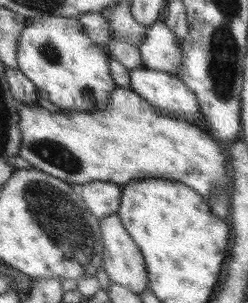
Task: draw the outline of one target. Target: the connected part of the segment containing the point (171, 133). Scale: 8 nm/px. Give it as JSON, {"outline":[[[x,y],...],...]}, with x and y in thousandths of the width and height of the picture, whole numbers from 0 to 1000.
{"outline":[[[464,287],[427,343],[415,360],[383,366],[258,360],[230,373],[157,347],[125,353],[77,340],[77,436],[89,459],[69,512],[133,541],[145,558],[290,614],[339,611],[383,594],[448,597],[492,614],[560,591],[653,587],[730,597],[819,653],[835,653],[859,617],[899,611],[899,624],[911,624],[923,617],[919,601],[931,607],[927,512],[875,462],[839,449],[815,419],[802,429],[754,399],[633,376],[617,347],[593,343],[548,304],[496,287]]]}

